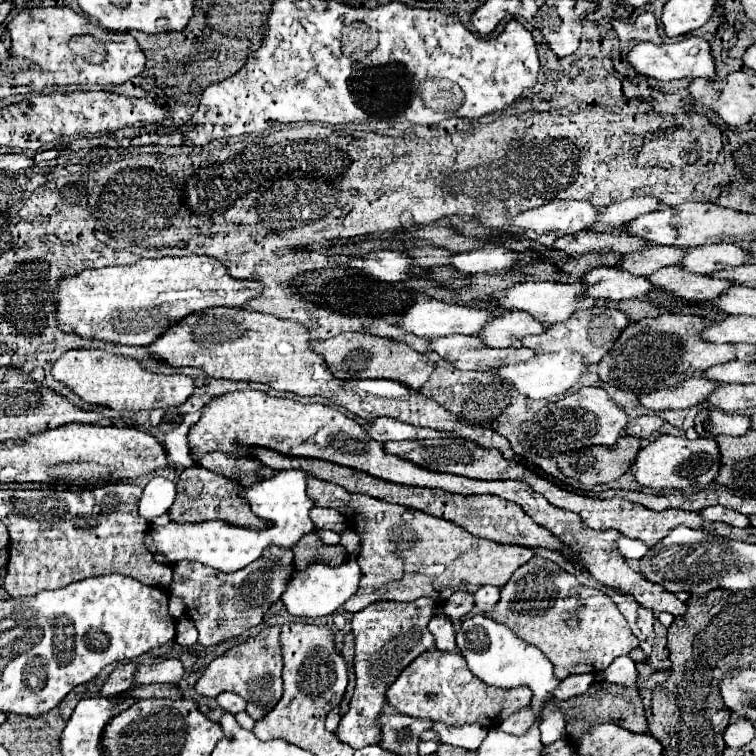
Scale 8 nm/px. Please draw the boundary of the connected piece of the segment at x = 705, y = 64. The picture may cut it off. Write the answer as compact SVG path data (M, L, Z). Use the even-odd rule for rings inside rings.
M684 38L674 44L654 46L648 42L636 44L628 54L630 64L636 72L656 78L656 80L680 80L680 78L716 78L716 64L712 48L704 38Z

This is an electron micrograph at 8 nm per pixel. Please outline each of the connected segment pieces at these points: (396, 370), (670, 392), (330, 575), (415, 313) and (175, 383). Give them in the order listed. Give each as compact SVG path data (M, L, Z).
M360 332L338 334L336 338L318 342L312 350L318 352L320 356L324 356L330 372L340 380L386 378L386 380L398 380L400 384L406 384L410 390L420 390L434 370L434 364L426 356L412 350L410 346L396 342L396 340L386 340L386 338L368 336L368 334L360 334Z
M702 376L684 380L674 388L664 388L658 392L638 396L638 402L650 410L668 410L668 408L690 408L706 400L706 396L716 388L716 382L710 382Z
M348 558L348 562L340 566L328 566L324 562L312 562L306 570L294 570L292 590L286 590L282 594L282 602L288 608L290 614L302 616L302 618L322 618L332 612L336 612L356 590L358 590L358 564L356 560Z
M418 300L406 308L398 320L404 332L420 338L438 338L452 334L476 334L490 320L484 308L466 308L438 300Z
M68 350L52 366L52 376L68 386L86 404L112 408L116 412L140 410L170 410L180 406L194 392L194 380L184 374L150 374L140 368L132 358L112 356L104 350Z

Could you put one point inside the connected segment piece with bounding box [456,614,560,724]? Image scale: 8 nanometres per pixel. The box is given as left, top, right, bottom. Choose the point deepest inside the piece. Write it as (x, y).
(495, 654)

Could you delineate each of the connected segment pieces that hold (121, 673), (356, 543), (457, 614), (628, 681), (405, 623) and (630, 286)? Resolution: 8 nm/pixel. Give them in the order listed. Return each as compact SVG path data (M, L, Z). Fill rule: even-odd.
M132 662L114 668L114 670L110 672L110 676L106 678L106 682L104 682L102 690L100 690L100 696L110 698L110 696L118 696L118 694L122 694L122 692L132 684L134 668L136 668L136 664L132 664Z
M344 530L342 532L342 546L350 552L350 556L354 558L354 550L360 550L360 536L354 530Z
M456 592L450 596L450 600L444 604L444 610L450 618L464 618L474 608L474 594L470 592Z
M622 656L614 660L604 672L596 674L596 679L612 684L622 684L622 686L634 686L638 680L634 660L630 656Z
M418 598L414 602L376 602L352 616L350 626L356 642L356 690L348 714L342 716L334 732L344 744L352 748L364 748L380 742L380 726L376 724L376 718L386 706L386 688L416 656L434 646L434 636L428 630L434 608L436 602L430 598Z
M592 268L582 276L586 298L604 298L604 300L630 300L644 296L652 290L652 284L642 276L632 276L626 270L618 268Z

